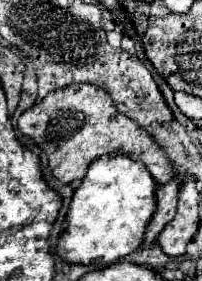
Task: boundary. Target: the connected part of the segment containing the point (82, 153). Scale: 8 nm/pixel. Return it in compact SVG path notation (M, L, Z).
M70 83L68 87L48 93L40 103L22 113L18 119L18 129L24 135L32 137L38 147L48 153L52 175L60 183L82 179L94 159L114 151L122 151L128 157L142 161L160 185L168 183L176 175L172 161L168 159L166 151L154 141L154 137L144 131L134 119L120 115L120 111L116 111L116 103L112 103L112 97L102 87L90 83Z

